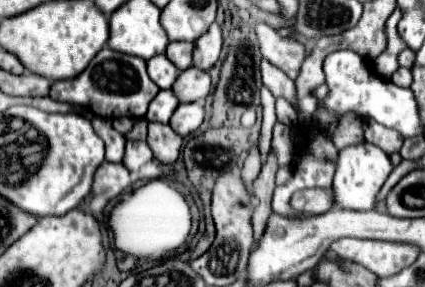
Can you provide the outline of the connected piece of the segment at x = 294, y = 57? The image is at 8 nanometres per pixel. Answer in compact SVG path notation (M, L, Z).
M263 21L255 23L255 33L257 33L261 55L269 59L273 65L277 65L279 69L283 69L291 79L295 79L303 63L305 45L297 43L295 39L279 37L275 29Z

